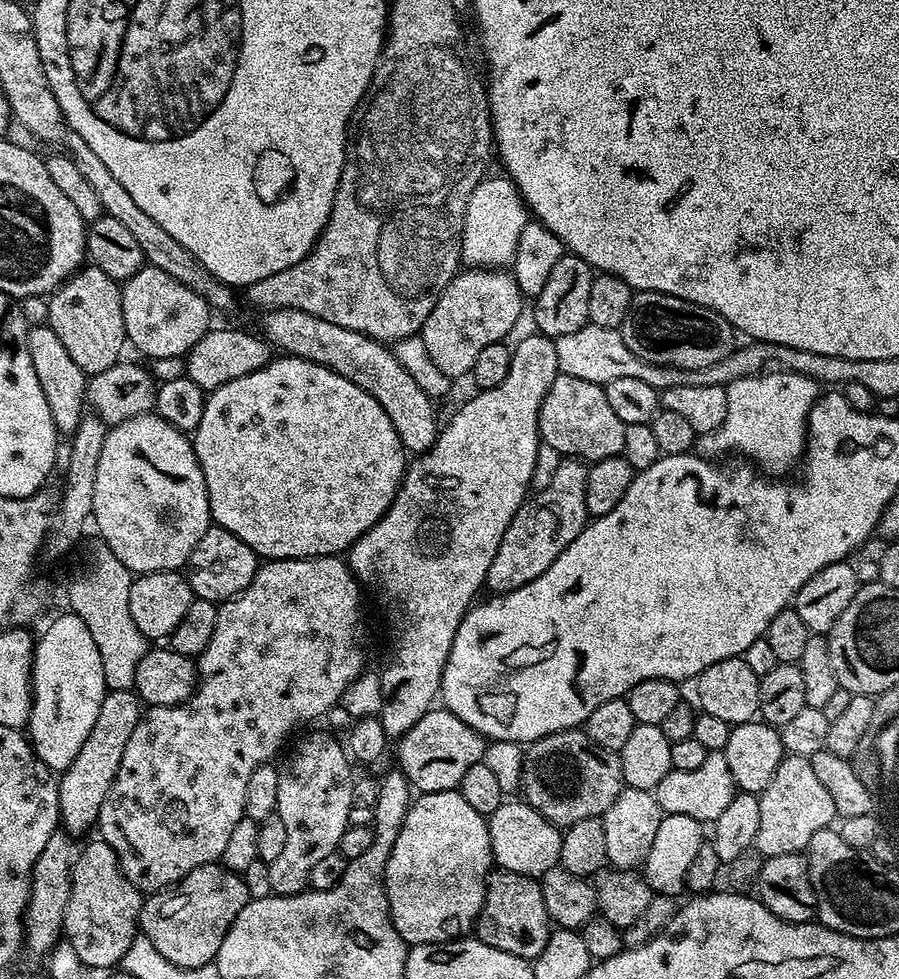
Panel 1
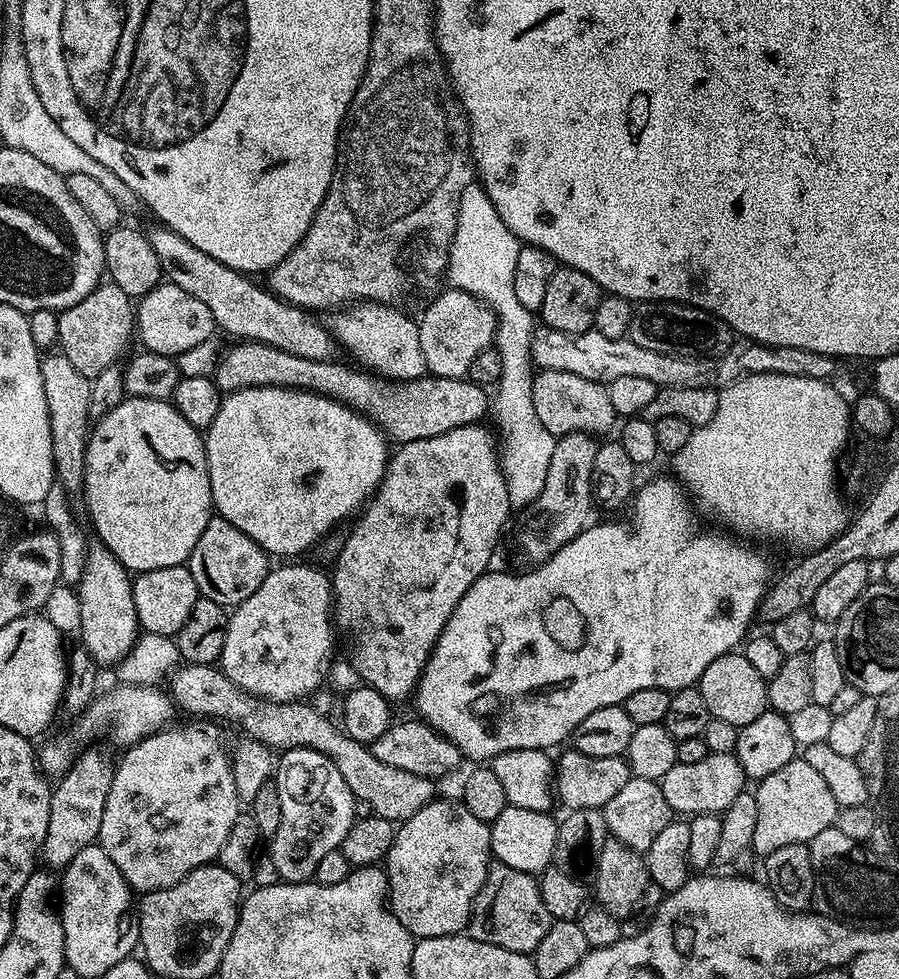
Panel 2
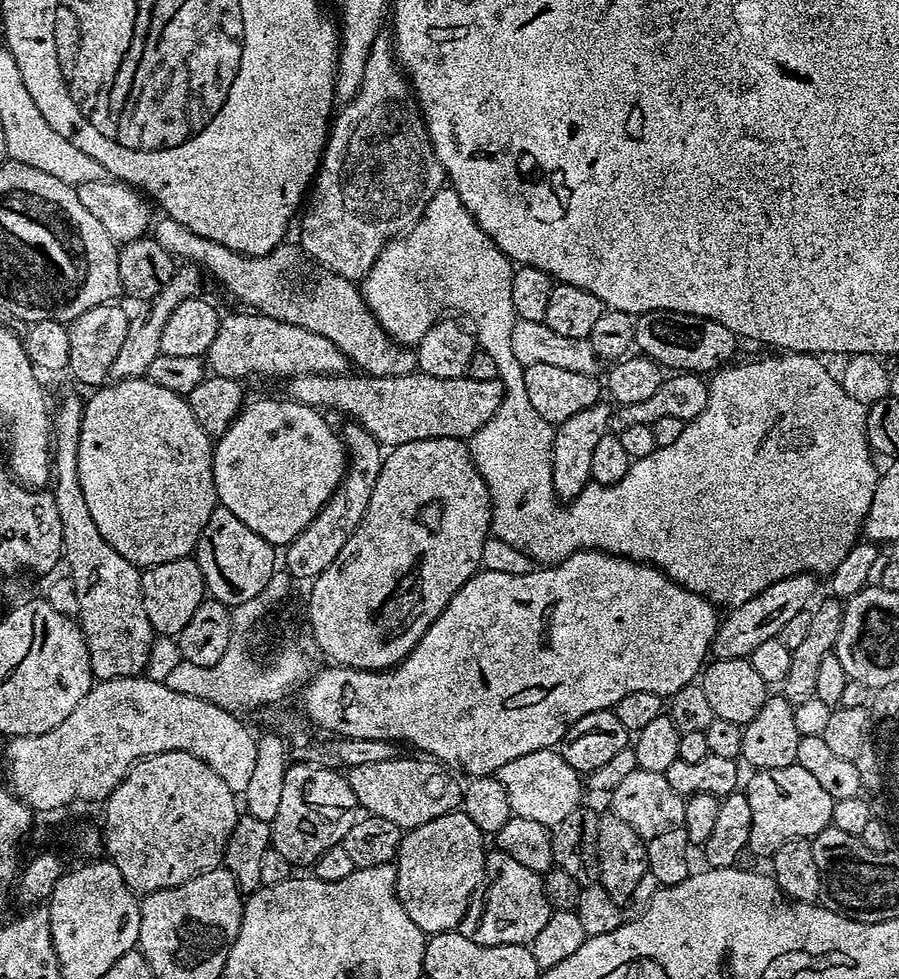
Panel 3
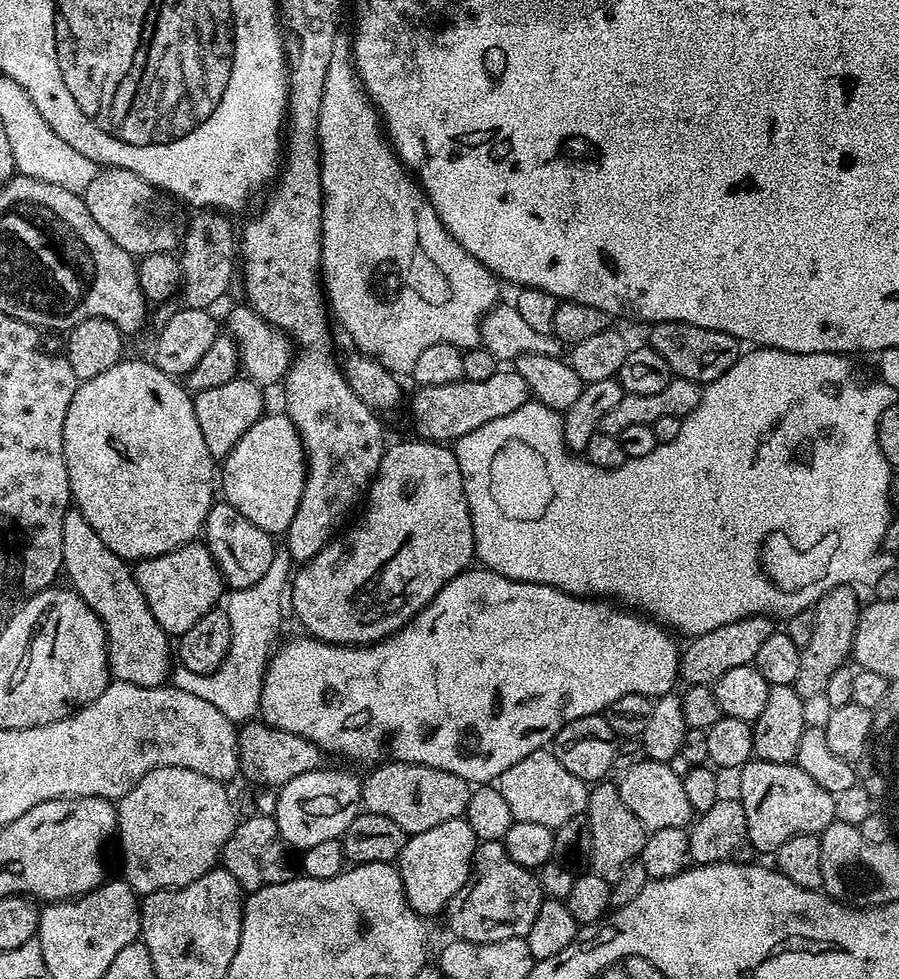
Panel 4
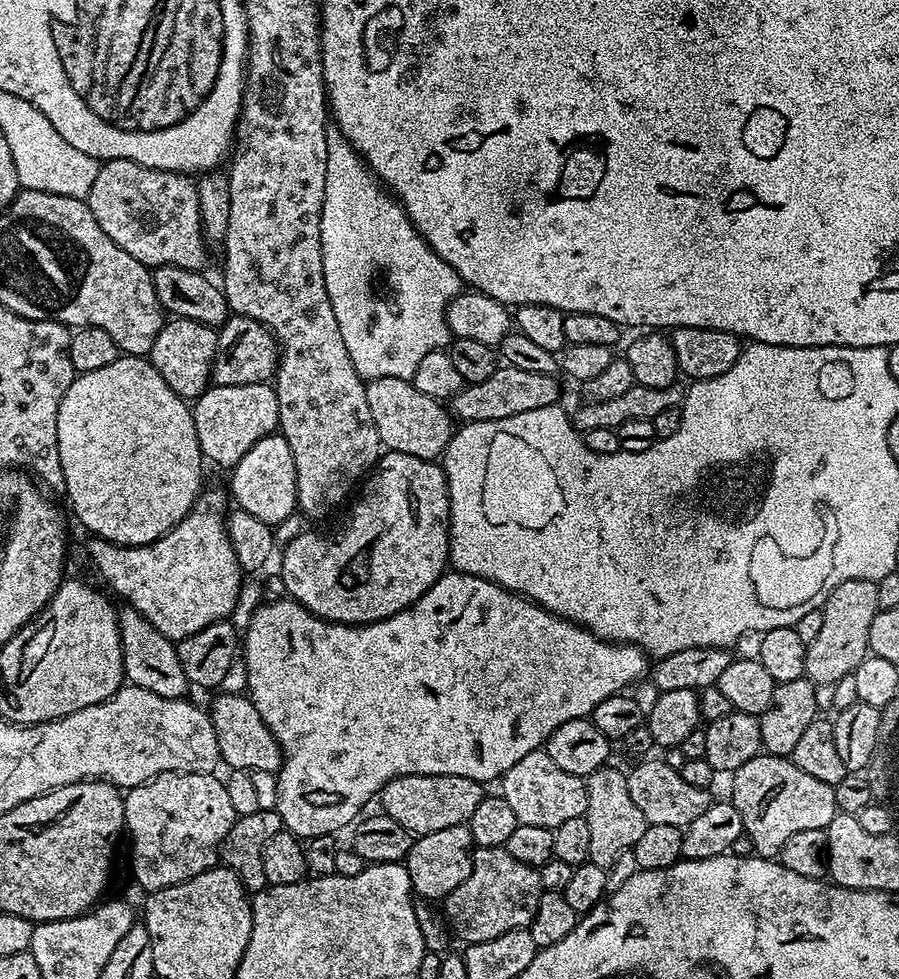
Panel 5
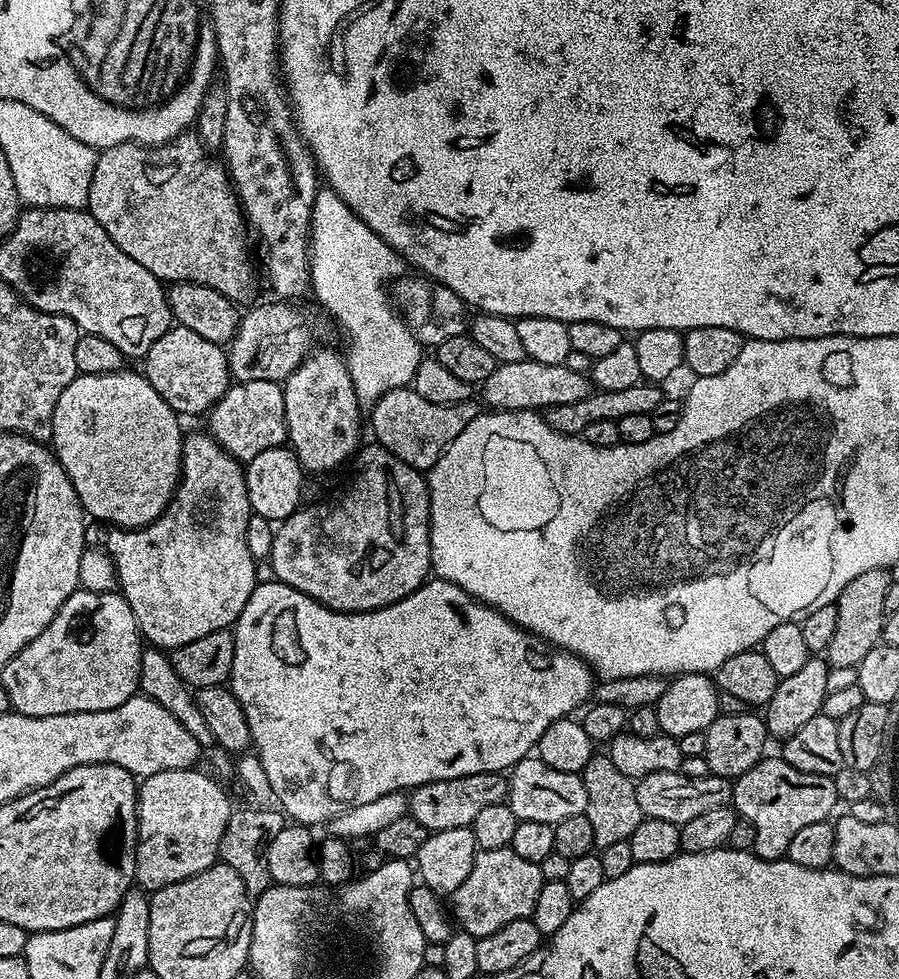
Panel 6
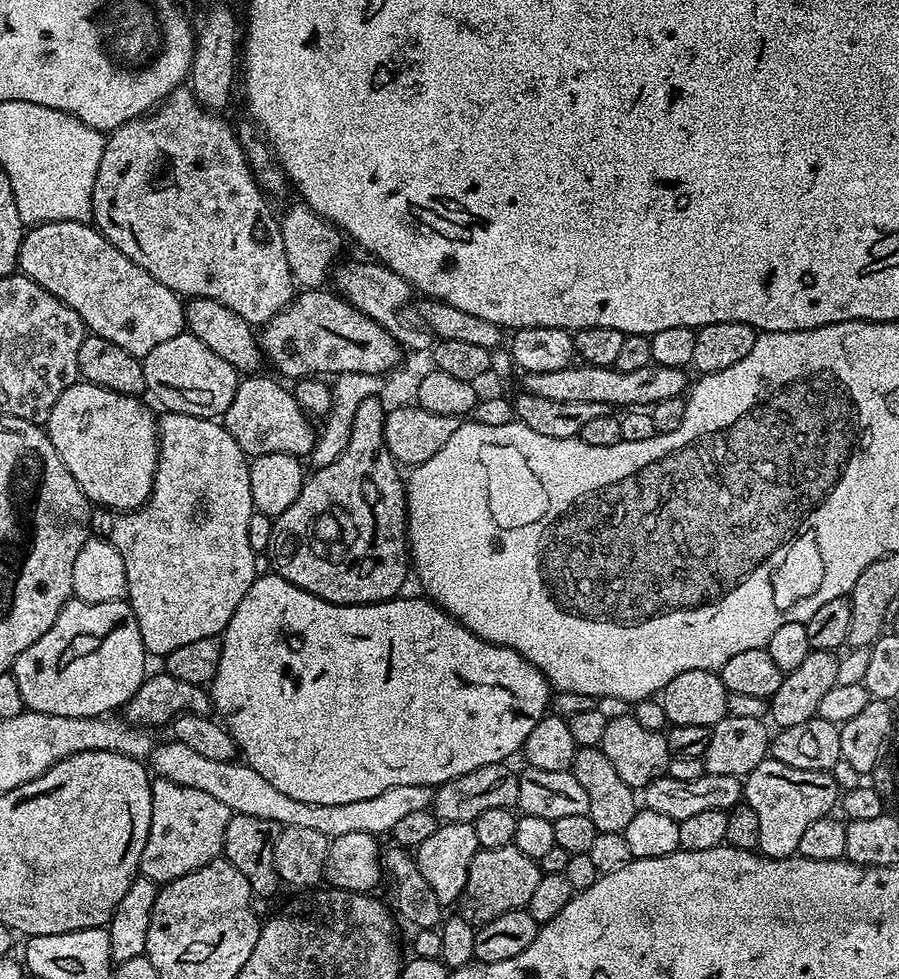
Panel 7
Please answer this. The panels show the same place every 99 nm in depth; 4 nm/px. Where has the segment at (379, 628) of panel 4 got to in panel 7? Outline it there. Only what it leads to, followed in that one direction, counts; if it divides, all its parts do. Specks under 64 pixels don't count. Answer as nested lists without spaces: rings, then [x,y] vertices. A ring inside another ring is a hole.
[[[375,395],[364,397],[360,408],[353,414],[346,448],[336,461],[315,469],[305,479],[294,506],[272,522],[270,557],[276,567],[273,569],[294,586],[326,602],[377,604],[383,600],[394,600],[401,595],[400,587],[407,582],[408,572],[410,576],[408,503],[404,493],[406,480],[384,441],[385,413],[380,410],[368,412],[377,404]]]

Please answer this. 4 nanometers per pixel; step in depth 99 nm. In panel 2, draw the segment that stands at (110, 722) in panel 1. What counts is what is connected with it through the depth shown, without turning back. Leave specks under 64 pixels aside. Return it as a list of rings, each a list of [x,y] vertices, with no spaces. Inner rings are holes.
[[[88,748],[81,756],[79,753],[73,759],[72,767],[55,781],[50,798],[50,823],[46,825],[42,849],[43,863],[45,860],[49,869],[67,868],[80,851],[97,843],[102,826],[102,810],[106,810],[106,794],[110,794],[113,771],[113,761],[108,761],[106,753]]]

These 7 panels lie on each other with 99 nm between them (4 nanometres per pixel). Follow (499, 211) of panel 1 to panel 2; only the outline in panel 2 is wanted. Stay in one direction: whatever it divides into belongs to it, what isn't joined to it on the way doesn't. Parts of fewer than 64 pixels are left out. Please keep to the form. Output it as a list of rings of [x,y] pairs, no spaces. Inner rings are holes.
[[[468,184],[456,205],[458,214],[452,245],[448,248],[446,280],[451,287],[469,292],[471,296],[484,301],[496,316],[494,346],[502,358],[502,378],[495,385],[490,412],[496,415],[498,455],[508,491],[508,503],[513,509],[522,510],[527,504],[533,504],[538,494],[542,494],[548,459],[550,454],[554,454],[557,442],[557,437],[549,436],[546,426],[538,422],[532,409],[534,365],[530,347],[534,314],[526,310],[526,306],[521,306],[514,295],[514,266],[518,263],[522,242],[510,230],[510,226],[502,222],[483,184]]]

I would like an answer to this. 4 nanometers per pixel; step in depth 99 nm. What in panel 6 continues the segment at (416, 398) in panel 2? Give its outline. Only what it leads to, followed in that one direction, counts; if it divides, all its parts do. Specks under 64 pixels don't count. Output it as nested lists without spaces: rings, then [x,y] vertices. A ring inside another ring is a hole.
[[[526,358],[522,362],[497,364],[494,374],[484,380],[482,391],[483,403],[489,409],[498,412],[531,412],[563,406],[566,402],[582,402],[582,398],[592,395],[594,385],[587,375],[568,369],[566,364],[546,366],[546,362],[534,362]]]

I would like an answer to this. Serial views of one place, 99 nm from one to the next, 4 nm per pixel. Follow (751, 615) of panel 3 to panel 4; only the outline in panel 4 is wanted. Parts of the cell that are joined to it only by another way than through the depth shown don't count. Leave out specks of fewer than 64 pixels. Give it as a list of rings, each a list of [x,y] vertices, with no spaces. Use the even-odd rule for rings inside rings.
[[[765,614],[747,616],[738,622],[726,622],[726,626],[718,626],[718,630],[710,630],[701,636],[691,637],[687,641],[688,645],[685,643],[682,648],[679,679],[685,685],[715,684],[718,678],[722,678],[722,674],[727,674],[738,666],[753,663],[762,642],[770,638],[773,630],[773,617]]]

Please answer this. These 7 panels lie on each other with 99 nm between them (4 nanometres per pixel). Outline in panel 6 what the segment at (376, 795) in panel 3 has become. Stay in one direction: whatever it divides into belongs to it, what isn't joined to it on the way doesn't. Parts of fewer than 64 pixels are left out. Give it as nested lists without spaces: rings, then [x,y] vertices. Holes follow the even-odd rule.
[[[479,772],[462,778],[450,778],[423,784],[411,789],[408,796],[408,812],[429,833],[466,828],[485,806],[505,803],[508,795],[507,779],[499,772]]]

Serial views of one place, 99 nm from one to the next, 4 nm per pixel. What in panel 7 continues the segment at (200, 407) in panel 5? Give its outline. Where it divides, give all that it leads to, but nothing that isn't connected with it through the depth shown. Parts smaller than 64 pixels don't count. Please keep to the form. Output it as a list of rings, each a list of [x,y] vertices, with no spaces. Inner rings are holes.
[[[252,374],[241,379],[236,385],[234,402],[224,411],[222,423],[224,428],[238,442],[238,446],[243,450],[245,456],[255,458],[262,454],[290,454],[301,458],[307,457],[317,441],[317,429],[312,429],[310,416],[296,401],[295,395],[288,392],[279,384],[279,379],[271,380],[265,374]]]

